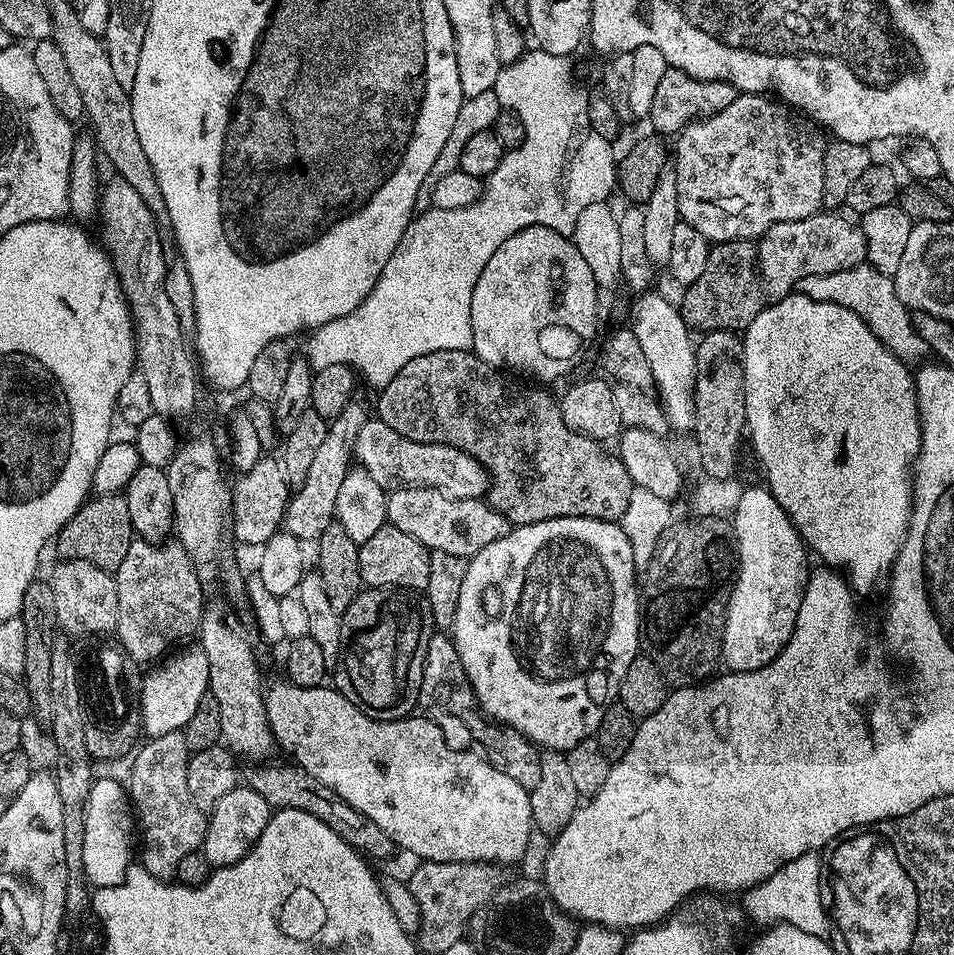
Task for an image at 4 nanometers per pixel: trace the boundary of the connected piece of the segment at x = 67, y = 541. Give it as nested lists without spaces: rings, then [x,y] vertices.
[[[96,494],[86,499],[84,505],[61,526],[54,537],[54,545],[56,544],[57,557],[60,560],[81,560],[90,562],[90,566],[115,570],[121,565],[122,558],[126,557],[133,539],[134,531],[125,497],[120,494]]]

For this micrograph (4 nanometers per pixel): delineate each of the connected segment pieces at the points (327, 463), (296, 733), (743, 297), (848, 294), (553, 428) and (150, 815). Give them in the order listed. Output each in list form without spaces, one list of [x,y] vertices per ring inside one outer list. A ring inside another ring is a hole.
[[[359,398],[349,400],[342,414],[332,419],[326,430],[326,442],[322,442],[322,446],[318,446],[318,451],[314,453],[310,471],[306,473],[306,482],[302,482],[302,486],[291,493],[288,508],[284,512],[283,531],[296,536],[301,542],[316,542],[319,541],[322,530],[334,523],[338,490],[342,486],[342,478],[346,478],[348,473],[358,430],[362,430],[368,419],[369,409],[368,412],[364,409]]]
[[[283,682],[276,684],[272,689],[264,692],[264,705],[266,706],[266,718],[272,731],[273,741],[280,744],[288,752],[296,755],[295,763],[309,772],[318,782],[322,782],[330,790],[336,792],[337,797],[345,800],[354,810],[366,814],[370,822],[378,822],[382,830],[395,842],[397,849],[413,852],[414,855],[420,856],[421,861],[433,860],[434,862],[450,862],[451,860],[465,860],[474,862],[483,860],[486,864],[505,866],[512,864],[515,860],[520,860],[524,856],[524,851],[528,848],[528,839],[534,836],[534,825],[532,822],[532,807],[530,806],[529,789],[518,786],[514,778],[502,774],[492,763],[486,759],[479,751],[476,752],[459,752],[456,748],[448,745],[448,740],[444,737],[444,732],[432,720],[412,720],[405,718],[402,720],[375,720],[370,718],[358,706],[354,706],[342,693],[332,686],[321,686],[318,688],[300,688],[297,684]]]
[[[721,240],[709,247],[708,265],[702,270],[702,278],[687,285],[683,289],[684,297],[678,300],[680,317],[688,323],[689,329],[700,334],[739,333],[758,318],[766,301],[760,288],[757,256],[757,245],[751,240]]]
[[[867,262],[858,263],[853,268],[843,268],[834,274],[802,278],[802,282],[796,284],[795,291],[801,296],[809,296],[811,300],[837,304],[858,314],[858,318],[866,322],[868,329],[882,344],[905,364],[919,363],[927,357],[926,354],[929,355],[928,344],[918,338],[913,329],[910,310],[897,296],[895,281],[874,270]]]
[[[434,350],[434,354],[422,354],[422,358],[413,358],[411,362],[406,362],[406,366],[402,366],[402,370],[398,370],[398,374],[394,374],[392,381],[386,387],[379,389],[377,396],[380,397],[376,400],[375,415],[382,422],[386,422],[386,426],[390,426],[390,430],[398,430],[398,434],[402,434],[402,438],[410,438],[414,442],[426,442],[427,444],[445,444],[451,448],[460,448],[466,454],[473,456],[488,471],[490,483],[486,493],[487,504],[494,511],[504,515],[512,526],[546,522],[554,518],[594,518],[595,520],[620,521],[626,514],[626,506],[630,506],[630,494],[634,487],[624,463],[618,458],[596,460],[597,441],[570,430],[570,426],[566,426],[566,422],[562,418],[559,403],[555,399],[551,400],[542,392],[531,392],[528,388],[519,388],[518,385],[511,384],[507,378],[509,379],[503,371],[493,370],[471,350]]]
[[[183,731],[153,736],[144,743],[134,755],[134,770],[126,789],[138,821],[139,839],[144,839],[142,867],[156,879],[168,882],[175,877],[178,862],[186,854],[201,851],[209,817],[205,809],[193,802],[186,786],[190,753]]]

